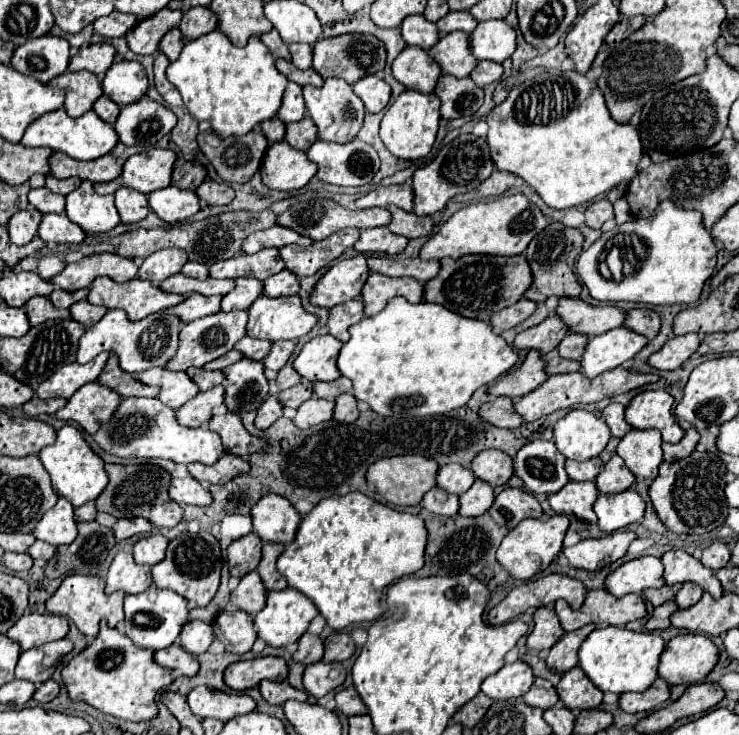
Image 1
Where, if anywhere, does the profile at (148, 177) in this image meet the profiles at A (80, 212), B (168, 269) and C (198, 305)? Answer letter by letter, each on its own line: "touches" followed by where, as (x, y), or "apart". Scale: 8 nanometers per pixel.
A: touches (100, 194)
B: apart
C: apart

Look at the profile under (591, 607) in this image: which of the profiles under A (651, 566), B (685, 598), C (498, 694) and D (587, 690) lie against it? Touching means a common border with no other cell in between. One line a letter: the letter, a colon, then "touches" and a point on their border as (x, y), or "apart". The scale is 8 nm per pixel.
A: touches (622, 596)
B: apart
C: apart
D: apart

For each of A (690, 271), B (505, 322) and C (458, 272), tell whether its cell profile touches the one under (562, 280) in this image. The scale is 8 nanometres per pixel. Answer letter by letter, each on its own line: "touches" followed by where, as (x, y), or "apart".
A: touches (574, 268)
B: touches (531, 300)
C: touches (531, 274)

